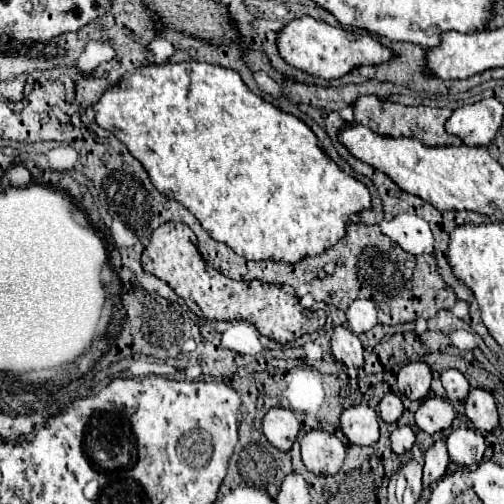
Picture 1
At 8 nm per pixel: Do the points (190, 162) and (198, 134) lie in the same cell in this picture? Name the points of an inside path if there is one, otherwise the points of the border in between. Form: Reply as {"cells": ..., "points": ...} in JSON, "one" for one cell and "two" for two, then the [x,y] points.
{"cells":"one","points":[[193,146]]}

